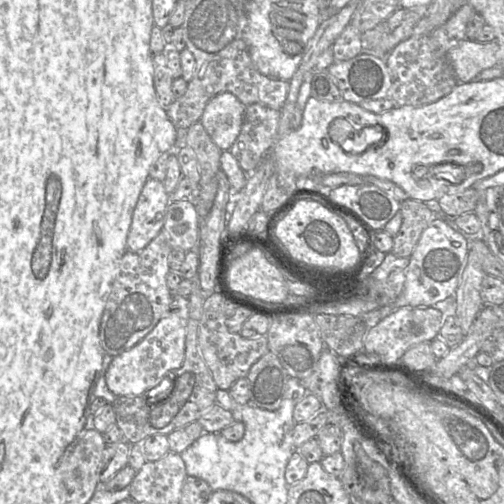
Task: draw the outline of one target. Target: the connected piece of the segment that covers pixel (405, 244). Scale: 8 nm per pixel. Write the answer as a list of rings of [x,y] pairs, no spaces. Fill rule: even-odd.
[[[410,199],[401,202],[402,225],[393,237],[391,253],[397,257],[409,258],[422,232],[436,218],[436,213],[424,202]]]

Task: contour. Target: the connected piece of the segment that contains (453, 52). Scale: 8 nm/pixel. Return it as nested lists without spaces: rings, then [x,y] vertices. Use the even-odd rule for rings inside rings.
[[[465,38],[448,51],[448,58],[460,83],[474,80],[480,72],[498,64],[498,43],[479,43]]]

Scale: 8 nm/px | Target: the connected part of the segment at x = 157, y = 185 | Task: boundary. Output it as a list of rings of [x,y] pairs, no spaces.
[[[149,178],[134,208],[127,235],[126,251],[143,250],[162,230],[170,203],[163,182]]]

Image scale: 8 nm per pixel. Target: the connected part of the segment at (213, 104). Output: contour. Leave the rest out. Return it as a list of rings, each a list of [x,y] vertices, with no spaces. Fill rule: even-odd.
[[[229,92],[213,97],[206,105],[200,122],[221,151],[231,149],[243,124],[246,106]]]

